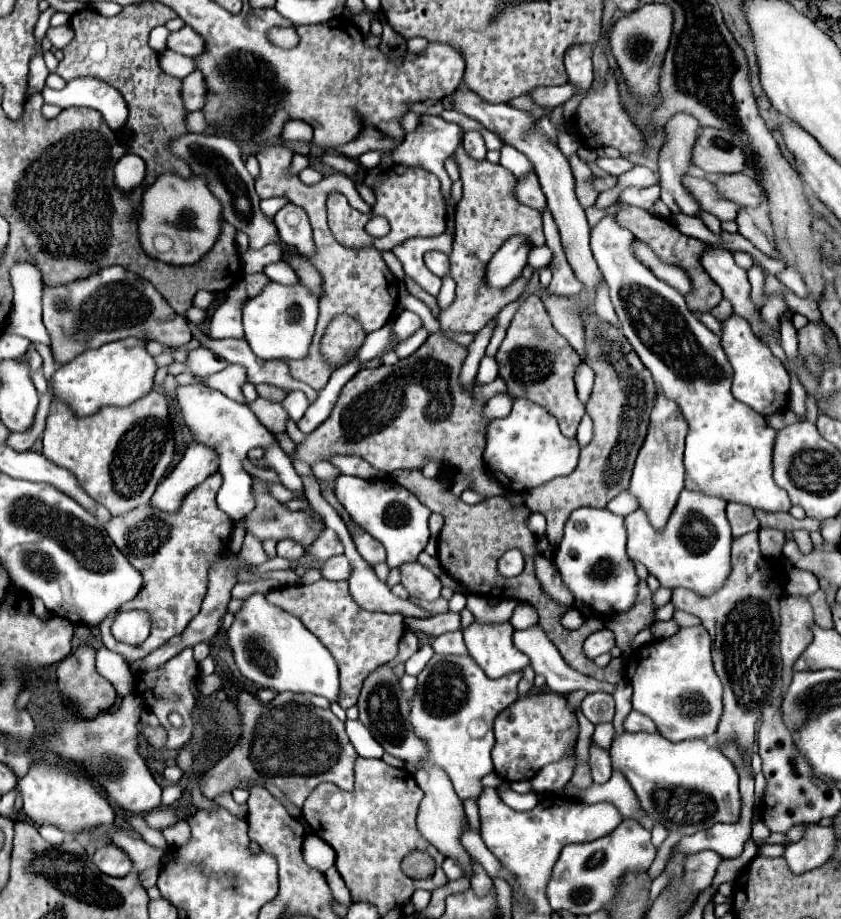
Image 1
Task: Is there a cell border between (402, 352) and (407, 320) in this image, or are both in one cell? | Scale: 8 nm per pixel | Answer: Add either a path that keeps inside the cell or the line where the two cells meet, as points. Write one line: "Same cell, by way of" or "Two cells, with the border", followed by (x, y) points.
Two cells, with the border (398, 342), (402, 342), (422, 327)

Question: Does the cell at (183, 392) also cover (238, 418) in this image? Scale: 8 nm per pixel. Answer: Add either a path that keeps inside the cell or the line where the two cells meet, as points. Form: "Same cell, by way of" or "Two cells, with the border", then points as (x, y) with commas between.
Same cell, by way of (221, 421)

